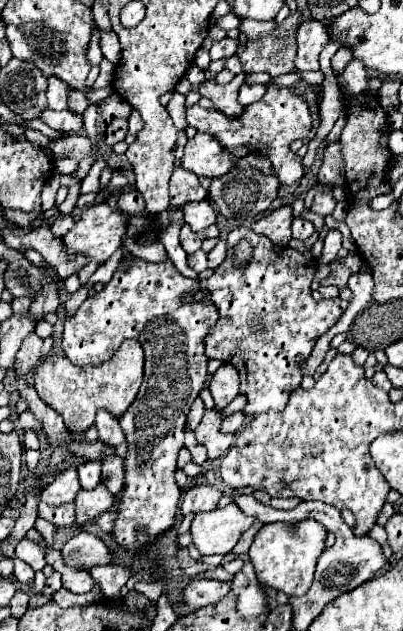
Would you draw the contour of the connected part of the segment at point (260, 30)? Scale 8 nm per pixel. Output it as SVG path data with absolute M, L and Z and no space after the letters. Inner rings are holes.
M243 20L241 24L241 34L245 34L247 38L259 38L259 34L271 34L271 30L275 30L275 22L269 20L269 22L259 22L259 20Z

